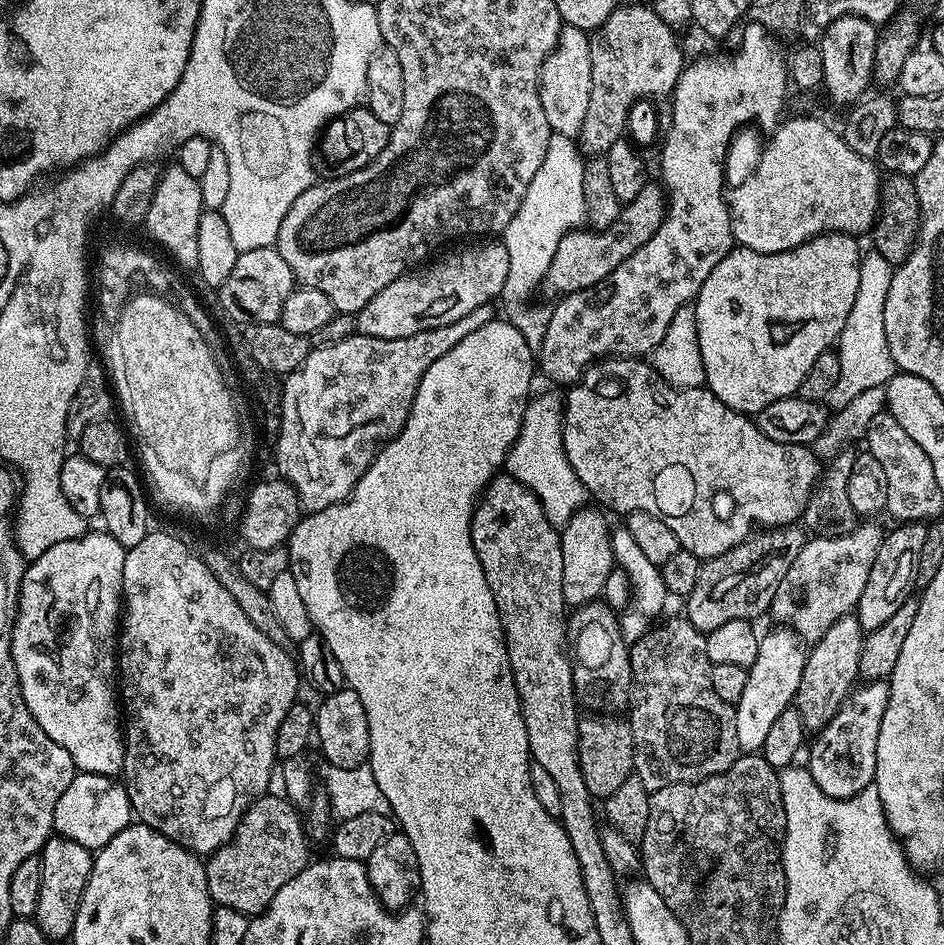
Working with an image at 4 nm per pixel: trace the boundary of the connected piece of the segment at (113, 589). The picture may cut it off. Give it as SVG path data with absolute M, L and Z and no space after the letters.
M89 530L81 534L78 538L74 538L70 542L60 542L58 546L50 546L46 550L46 554L42 554L42 558L31 561L24 569L24 576L20 579L20 601L16 607L16 625L12 628L12 657L14 658L14 666L18 670L18 682L22 686L22 698L26 698L26 706L30 710L30 714L34 714L34 722L38 722L38 726L42 726L42 730L46 730L46 734L50 734L50 738L54 738L54 742L58 742L58 746L62 746L62 750L70 753L70 758L74 758L77 769L82 772L93 772L94 774L102 774L103 776L119 777L124 771L124 741L122 739L122 708L118 703L118 621L122 616L122 593L124 583L122 582L122 566L124 565L125 548L122 547L113 538L113 536L103 530Z

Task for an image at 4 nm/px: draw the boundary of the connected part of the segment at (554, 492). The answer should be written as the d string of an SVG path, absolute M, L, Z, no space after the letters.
M538 394L533 395L524 411L518 438L508 450L506 472L536 495L546 518L558 530L586 504L580 499L582 482L576 484L578 474L572 476L574 470L568 472L570 462L564 464L566 450L560 452L563 445L562 436L544 436L544 400Z

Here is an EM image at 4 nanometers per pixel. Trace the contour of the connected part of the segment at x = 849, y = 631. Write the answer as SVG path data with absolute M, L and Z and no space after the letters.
M849 614L838 618L838 622L834 622L834 626L830 626L830 630L826 630L826 634L822 634L822 638L807 649L802 666L802 682L798 682L794 707L809 733L815 734L827 726L860 680L858 658L862 658L865 635L858 618Z

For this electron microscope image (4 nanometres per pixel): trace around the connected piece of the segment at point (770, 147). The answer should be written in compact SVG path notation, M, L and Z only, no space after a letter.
M808 116L787 120L772 137L767 137L761 160L750 178L731 189L728 213L733 241L755 252L785 252L823 232L847 232L854 237L859 237L860 232L867 233L880 211L881 169L869 157L854 154L843 135L830 125Z

